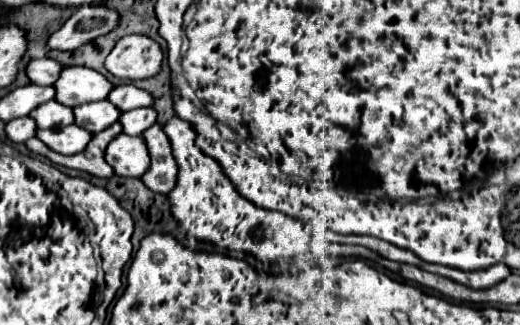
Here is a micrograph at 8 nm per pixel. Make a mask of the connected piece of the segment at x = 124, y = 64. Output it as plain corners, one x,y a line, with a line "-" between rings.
127,35
117,41
105,59
105,67
121,79
149,79
161,71
163,51
147,35

